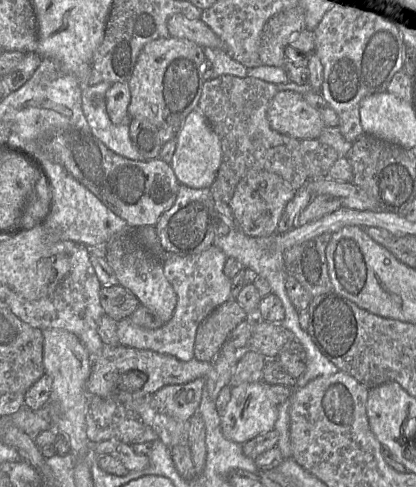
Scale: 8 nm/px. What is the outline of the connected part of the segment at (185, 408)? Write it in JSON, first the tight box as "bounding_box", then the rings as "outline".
{"bounding_box":[154,378,205,421],"outline":[[[205,378],[168,385],[155,392],[154,398],[161,403],[161,411],[175,419],[187,421],[198,412],[205,385]]]}

